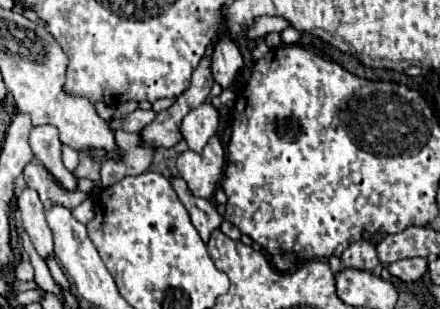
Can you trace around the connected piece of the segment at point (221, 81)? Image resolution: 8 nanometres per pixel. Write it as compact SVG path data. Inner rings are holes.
M224 31L222 37L214 43L214 51L210 57L212 77L218 85L230 87L236 81L240 67L242 67L242 55L234 45L230 33Z

